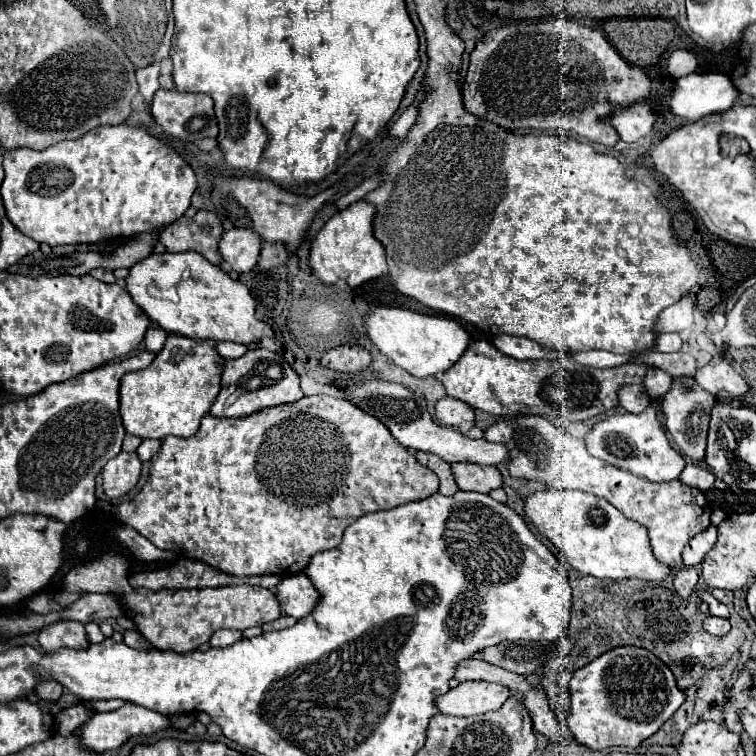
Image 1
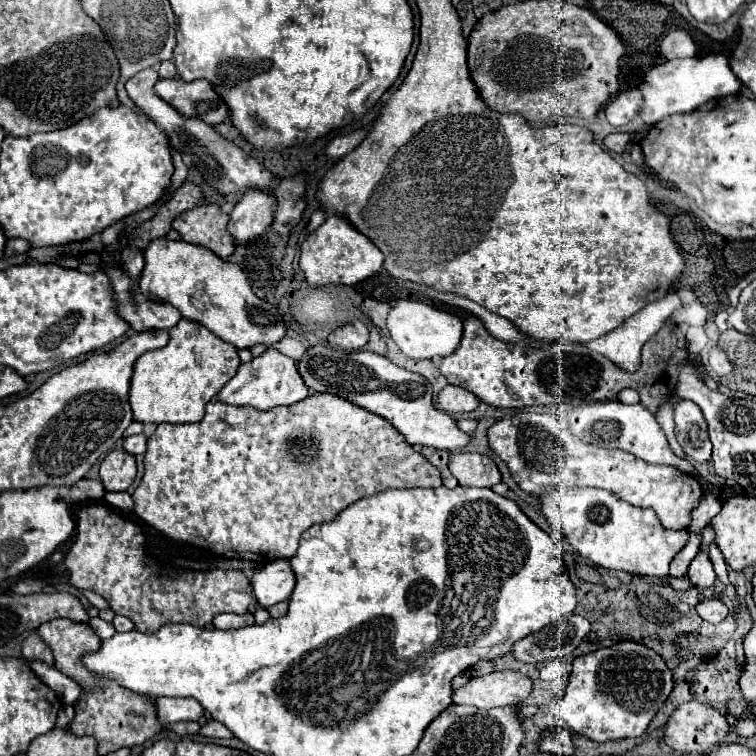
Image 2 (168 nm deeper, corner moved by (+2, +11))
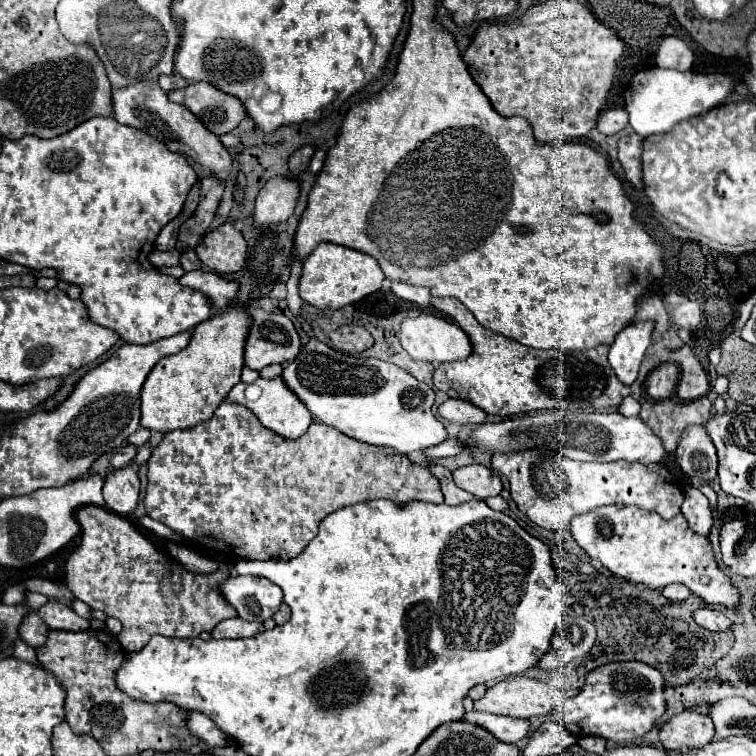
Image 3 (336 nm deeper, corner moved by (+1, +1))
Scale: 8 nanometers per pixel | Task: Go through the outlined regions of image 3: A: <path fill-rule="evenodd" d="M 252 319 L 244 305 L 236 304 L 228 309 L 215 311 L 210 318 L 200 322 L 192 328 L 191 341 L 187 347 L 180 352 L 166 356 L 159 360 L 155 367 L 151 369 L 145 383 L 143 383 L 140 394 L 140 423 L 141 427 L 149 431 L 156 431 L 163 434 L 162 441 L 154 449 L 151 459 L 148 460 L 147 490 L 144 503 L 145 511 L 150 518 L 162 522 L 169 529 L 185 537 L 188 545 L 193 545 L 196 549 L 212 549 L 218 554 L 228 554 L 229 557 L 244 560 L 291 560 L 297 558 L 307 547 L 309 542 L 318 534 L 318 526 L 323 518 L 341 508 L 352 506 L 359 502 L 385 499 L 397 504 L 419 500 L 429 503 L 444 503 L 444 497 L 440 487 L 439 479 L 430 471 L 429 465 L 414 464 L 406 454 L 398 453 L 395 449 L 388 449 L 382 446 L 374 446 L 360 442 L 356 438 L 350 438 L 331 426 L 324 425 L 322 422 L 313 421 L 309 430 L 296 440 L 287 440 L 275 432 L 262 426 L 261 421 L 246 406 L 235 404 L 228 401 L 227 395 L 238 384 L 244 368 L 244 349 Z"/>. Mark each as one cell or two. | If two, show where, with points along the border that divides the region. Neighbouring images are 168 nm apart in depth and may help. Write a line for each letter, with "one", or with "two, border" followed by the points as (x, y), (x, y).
A: two, border (226, 399), (214, 410), (208, 419), (184, 429), (177, 428), (166, 431), (163, 434)

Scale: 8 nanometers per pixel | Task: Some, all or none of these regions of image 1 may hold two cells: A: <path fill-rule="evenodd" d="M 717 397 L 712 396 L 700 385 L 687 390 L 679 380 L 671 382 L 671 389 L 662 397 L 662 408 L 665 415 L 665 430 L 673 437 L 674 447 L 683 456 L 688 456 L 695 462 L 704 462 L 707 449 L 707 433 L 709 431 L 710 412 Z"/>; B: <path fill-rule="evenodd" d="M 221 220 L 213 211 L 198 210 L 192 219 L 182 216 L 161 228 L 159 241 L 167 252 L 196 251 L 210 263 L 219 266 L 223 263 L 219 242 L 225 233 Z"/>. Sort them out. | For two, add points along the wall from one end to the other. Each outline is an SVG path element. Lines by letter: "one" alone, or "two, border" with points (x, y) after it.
A: one
B: one

